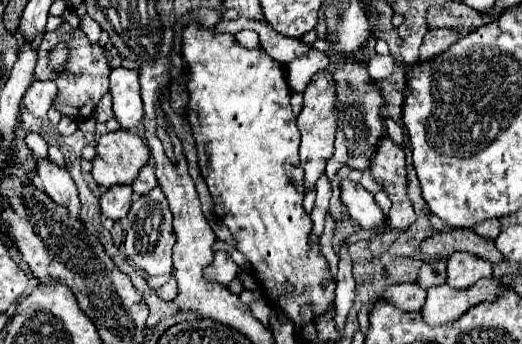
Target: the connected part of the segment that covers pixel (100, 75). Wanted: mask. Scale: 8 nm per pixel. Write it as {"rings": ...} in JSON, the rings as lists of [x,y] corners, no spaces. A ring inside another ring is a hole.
{"rings":[[[65,23],[65,25],[61,25],[57,31],[43,35],[43,41],[41,41],[39,49],[37,49],[35,77],[37,77],[39,81],[49,81],[49,79],[53,79],[53,81],[57,83],[59,93],[57,93],[57,99],[55,99],[55,105],[53,105],[53,107],[55,107],[61,115],[67,115],[67,117],[71,117],[71,119],[75,119],[75,121],[83,121],[83,119],[91,117],[91,113],[93,113],[93,109],[95,109],[95,105],[97,105],[97,101],[99,101],[99,99],[107,93],[107,89],[109,89],[109,73],[111,73],[111,67],[109,67],[109,63],[107,63],[107,57],[103,55],[103,51],[101,51],[97,45],[89,43],[87,35],[85,35],[81,29],[79,29],[79,31],[73,31],[73,29]],[[59,39],[71,39],[71,51],[79,51],[79,63],[75,63],[75,65],[71,67],[71,75],[57,75],[57,73],[51,71],[49,65],[47,65],[47,51],[49,51],[49,47],[53,47]]]}

